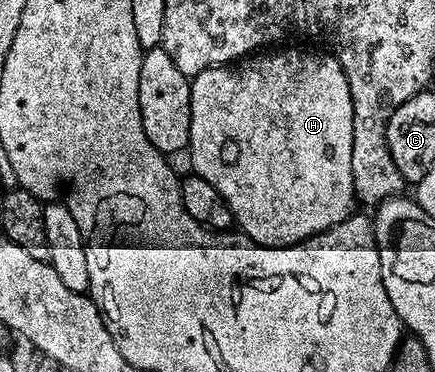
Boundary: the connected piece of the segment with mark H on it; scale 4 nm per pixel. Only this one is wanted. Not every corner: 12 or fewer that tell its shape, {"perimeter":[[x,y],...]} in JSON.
{"perimeter":[[336,57],[192,75],[187,155],[251,242],[347,220]]}

